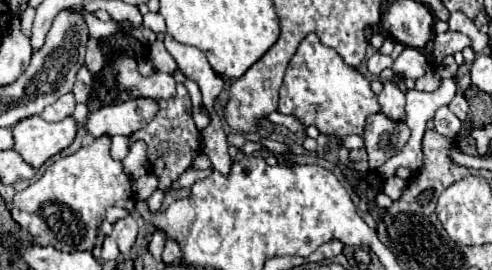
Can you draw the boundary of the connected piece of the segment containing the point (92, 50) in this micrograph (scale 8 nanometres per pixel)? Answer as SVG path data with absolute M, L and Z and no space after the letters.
M88 39L88 49L86 49L86 67L88 71L94 75L104 67L104 59L102 59L102 51L100 51L100 43L98 39Z

